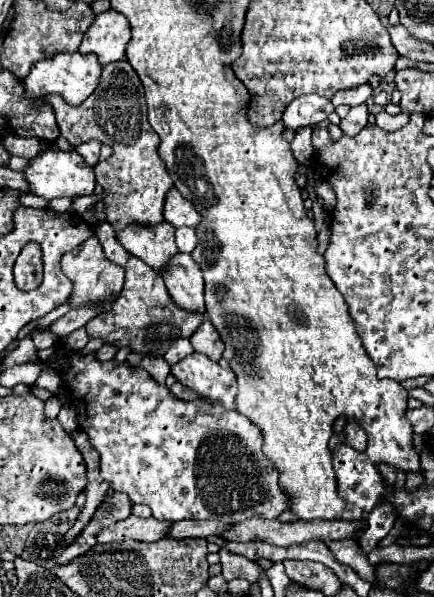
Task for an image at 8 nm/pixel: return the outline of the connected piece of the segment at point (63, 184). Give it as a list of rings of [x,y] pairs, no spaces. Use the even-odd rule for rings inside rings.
[[[45,149],[29,159],[29,165],[21,171],[25,181],[29,183],[29,193],[39,195],[43,199],[57,199],[57,197],[75,197],[75,195],[89,195],[95,187],[95,175],[89,165],[83,163],[81,155],[73,151],[51,151]]]

